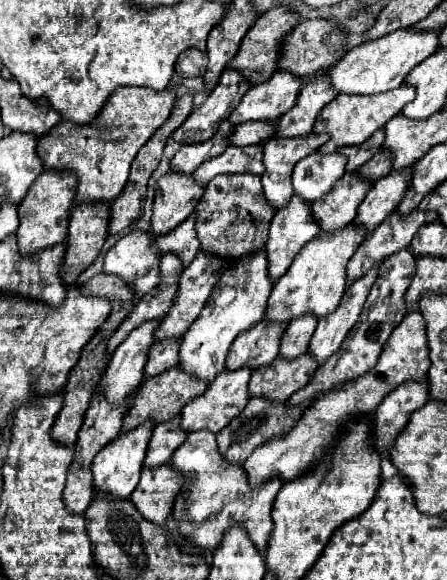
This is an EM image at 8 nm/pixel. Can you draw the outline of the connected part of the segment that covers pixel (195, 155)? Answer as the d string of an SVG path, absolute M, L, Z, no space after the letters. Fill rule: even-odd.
M224 121L224 125L220 125L220 131L206 143L198 143L198 145L182 145L180 151L172 157L170 161L170 169L176 173L186 173L192 175L194 169L198 169L204 161L210 161L214 157L218 157L218 153L222 155L226 145L222 145L222 137L226 137L226 133L230 133L230 123Z

